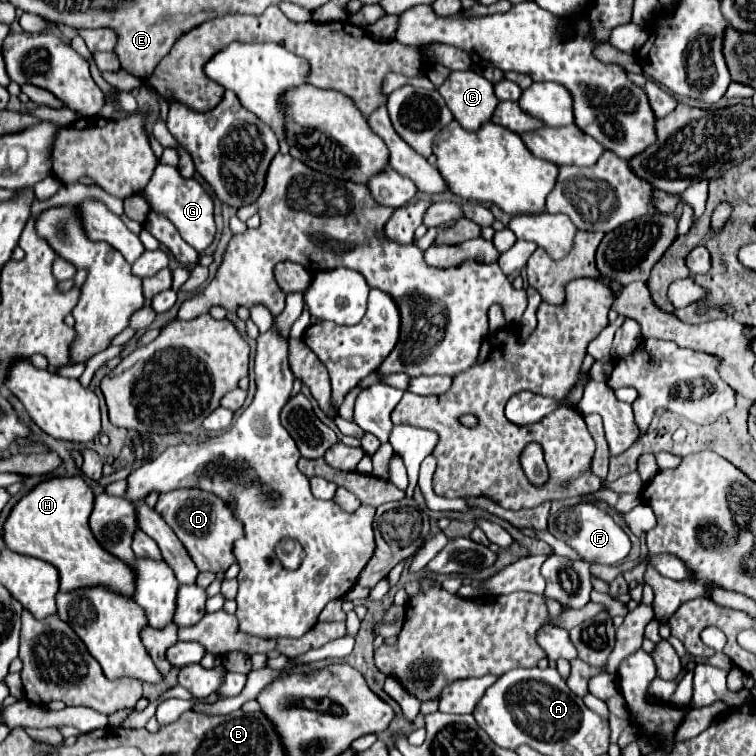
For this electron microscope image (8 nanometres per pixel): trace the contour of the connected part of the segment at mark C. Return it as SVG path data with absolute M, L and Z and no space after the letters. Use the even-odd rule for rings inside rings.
M473 70L451 72L439 86L439 94L445 98L453 118L465 128L479 128L491 120L491 114L499 100L493 96L493 84Z

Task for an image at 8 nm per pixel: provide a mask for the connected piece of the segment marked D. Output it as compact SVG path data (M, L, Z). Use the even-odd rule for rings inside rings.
M179 488L159 494L155 510L171 526L177 538L185 544L199 572L217 574L217 572L225 572L231 564L235 564L233 544L237 538L245 534L243 534L243 524L237 520L233 508L225 500L201 488Z

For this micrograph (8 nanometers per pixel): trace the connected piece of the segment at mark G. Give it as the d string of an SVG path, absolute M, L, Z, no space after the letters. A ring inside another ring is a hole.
M159 164L151 176L151 182L145 188L145 194L149 196L149 206L155 212L161 212L163 216L169 216L169 220L179 230L181 238L193 246L195 250L203 252L215 238L215 222L213 222L213 198L205 192L205 188L191 180L183 180L179 170L175 166Z

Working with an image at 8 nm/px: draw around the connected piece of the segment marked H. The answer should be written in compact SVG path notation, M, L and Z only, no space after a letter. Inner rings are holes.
M81 476L49 478L29 490L9 512L3 524L3 542L9 550L53 564L59 572L59 590L71 592L85 586L109 586L109 590L133 596L133 568L109 556L89 532L93 490Z

